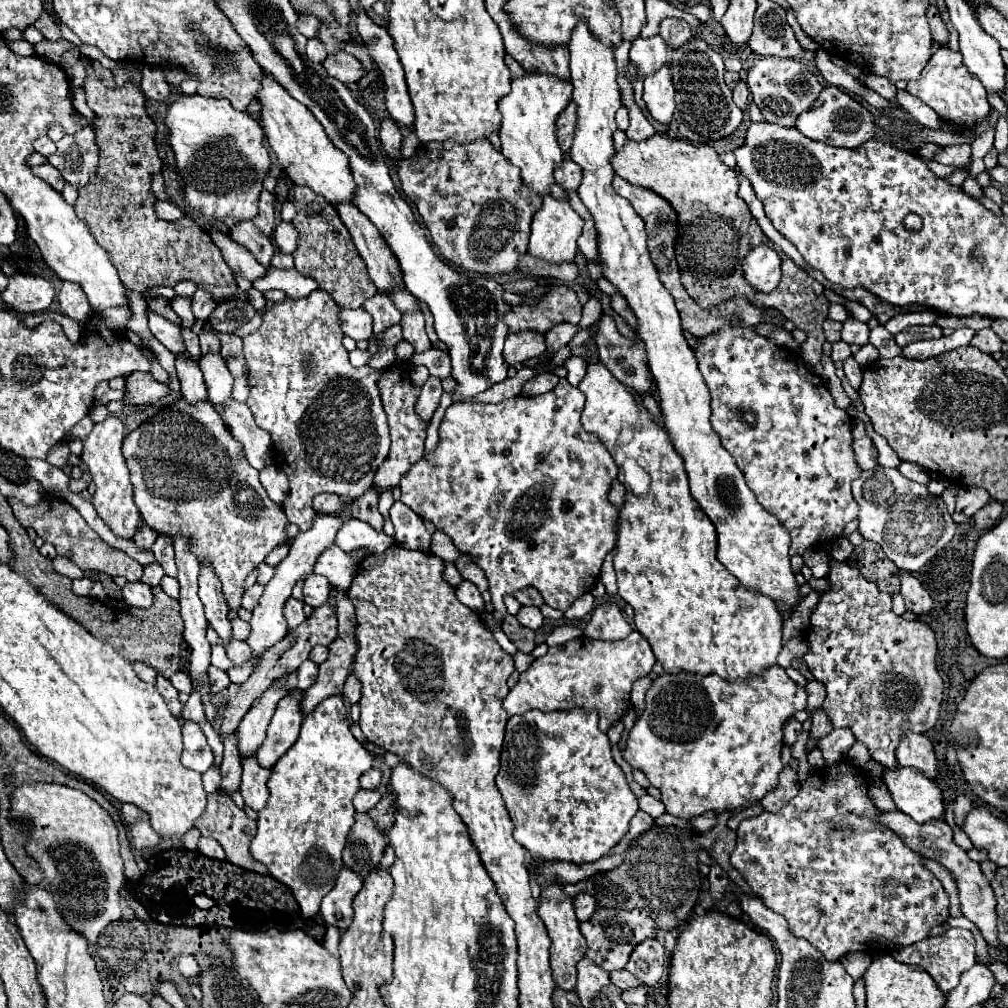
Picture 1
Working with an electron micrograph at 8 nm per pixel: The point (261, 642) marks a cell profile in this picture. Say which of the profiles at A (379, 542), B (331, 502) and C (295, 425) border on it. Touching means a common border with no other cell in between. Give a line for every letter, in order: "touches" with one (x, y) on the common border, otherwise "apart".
A: touches (339, 527)
B: touches (330, 514)
C: touches (311, 525)

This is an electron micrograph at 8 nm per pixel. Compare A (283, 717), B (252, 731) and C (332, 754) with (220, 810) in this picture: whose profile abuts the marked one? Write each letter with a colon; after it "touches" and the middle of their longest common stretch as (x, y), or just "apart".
A: apart
B: apart
C: touches (252, 855)

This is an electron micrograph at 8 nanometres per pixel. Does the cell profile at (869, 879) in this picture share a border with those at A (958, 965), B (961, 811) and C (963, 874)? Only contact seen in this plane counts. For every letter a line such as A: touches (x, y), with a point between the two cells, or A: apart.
A: touches (910, 944)
B: apart
C: touches (896, 835)

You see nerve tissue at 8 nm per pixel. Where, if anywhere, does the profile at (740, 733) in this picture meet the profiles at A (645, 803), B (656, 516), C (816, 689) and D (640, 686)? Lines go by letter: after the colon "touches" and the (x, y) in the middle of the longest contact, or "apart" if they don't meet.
A: touches (663, 805)
B: touches (719, 675)
C: touches (806, 696)
D: touches (644, 698)

